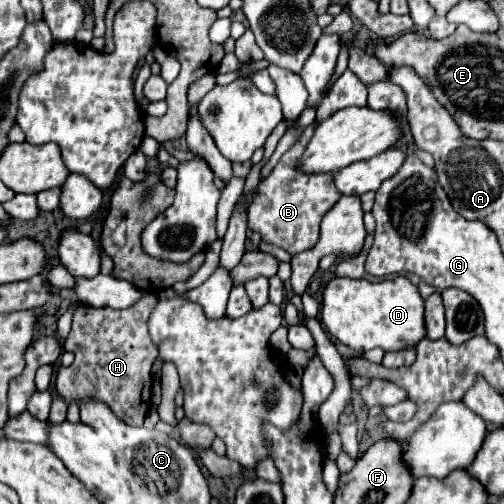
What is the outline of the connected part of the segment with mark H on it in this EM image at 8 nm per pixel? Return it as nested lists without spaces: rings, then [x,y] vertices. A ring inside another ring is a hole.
[[[145,294],[141,300],[137,300],[133,306],[117,310],[117,308],[95,308],[89,304],[81,304],[75,302],[73,304],[73,326],[69,336],[65,338],[65,350],[71,350],[75,354],[75,360],[69,368],[61,368],[57,372],[57,392],[63,400],[67,402],[79,402],[85,396],[97,398],[105,404],[109,404],[109,408],[115,412],[115,416],[119,420],[123,420],[129,426],[143,426],[145,414],[151,406],[151,386],[153,386],[153,376],[151,376],[151,366],[159,356],[159,348],[155,346],[155,342],[149,336],[147,330],[147,320],[151,316],[151,312],[155,310],[159,298],[155,294]]]

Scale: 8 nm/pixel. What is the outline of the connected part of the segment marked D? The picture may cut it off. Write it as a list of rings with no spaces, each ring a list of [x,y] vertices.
[[[405,276],[395,280],[369,282],[353,278],[331,278],[323,288],[321,320],[331,336],[341,344],[363,354],[371,348],[399,350],[403,346],[413,346],[425,336],[423,322],[423,298]]]

